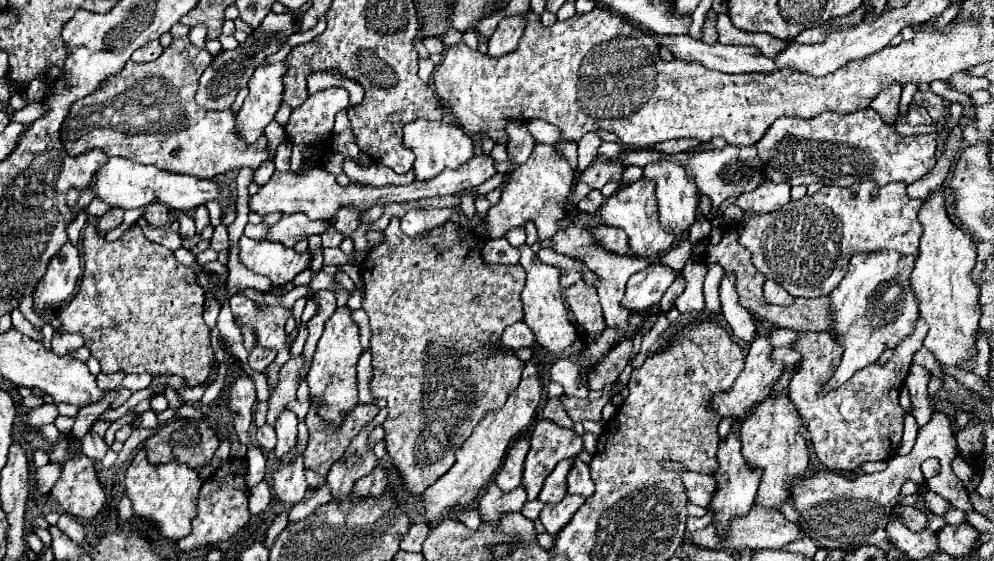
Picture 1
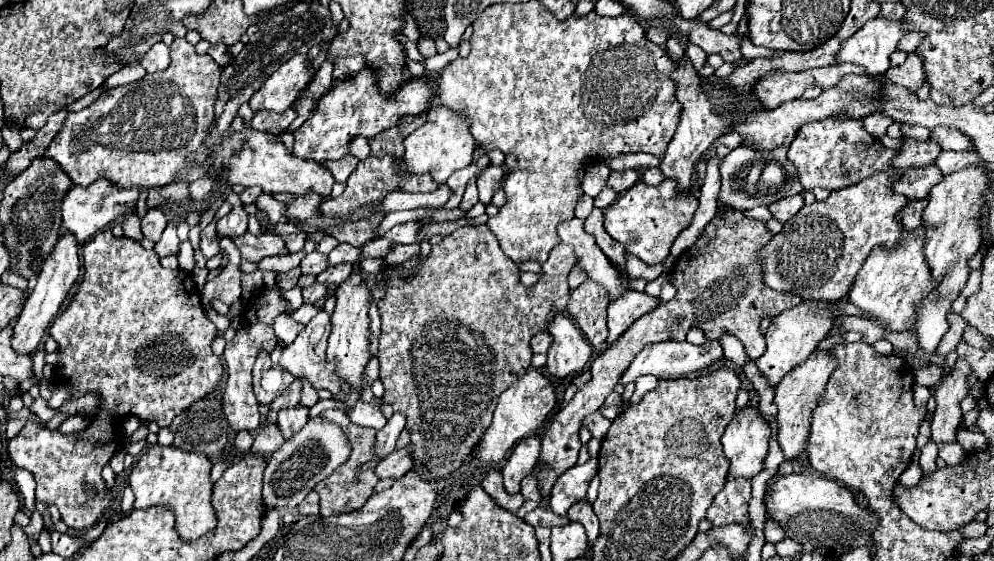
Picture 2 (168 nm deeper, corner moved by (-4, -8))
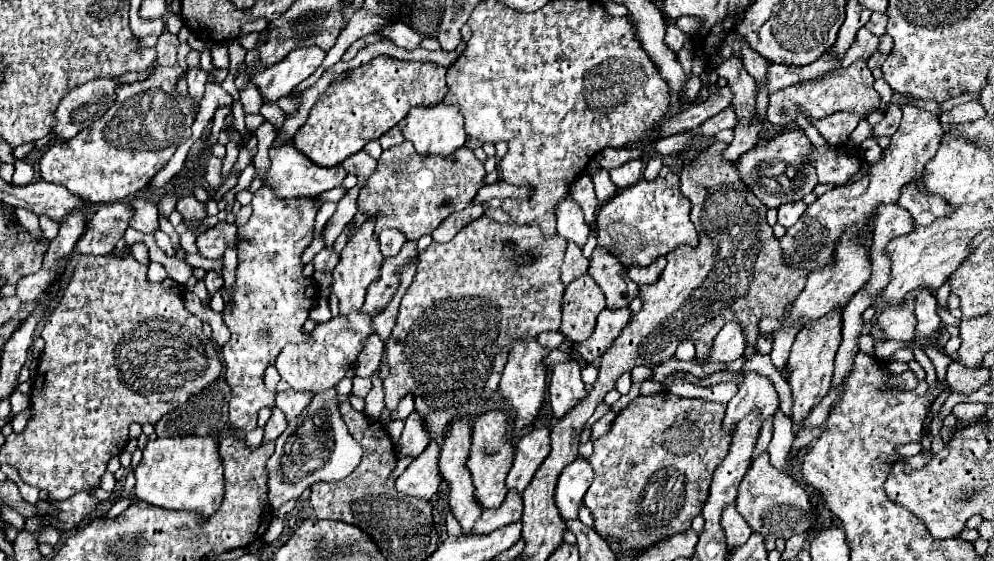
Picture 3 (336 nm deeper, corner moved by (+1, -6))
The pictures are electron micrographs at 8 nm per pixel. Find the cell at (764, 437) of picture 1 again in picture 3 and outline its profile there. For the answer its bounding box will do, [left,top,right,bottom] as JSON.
[789,309,843,433]

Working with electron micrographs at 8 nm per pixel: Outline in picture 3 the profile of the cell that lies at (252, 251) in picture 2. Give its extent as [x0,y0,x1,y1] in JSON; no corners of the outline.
[195,223,237,259]

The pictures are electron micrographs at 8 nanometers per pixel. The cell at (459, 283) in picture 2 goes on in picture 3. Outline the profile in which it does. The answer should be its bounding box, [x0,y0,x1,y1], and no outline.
[383,215,567,443]

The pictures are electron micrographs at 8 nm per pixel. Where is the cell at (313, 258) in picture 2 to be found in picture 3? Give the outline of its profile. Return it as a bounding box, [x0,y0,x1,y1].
[313,247,339,271]

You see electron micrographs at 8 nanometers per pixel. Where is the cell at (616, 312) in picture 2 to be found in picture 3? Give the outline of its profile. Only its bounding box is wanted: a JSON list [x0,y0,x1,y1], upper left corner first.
[575,309,631,363]

